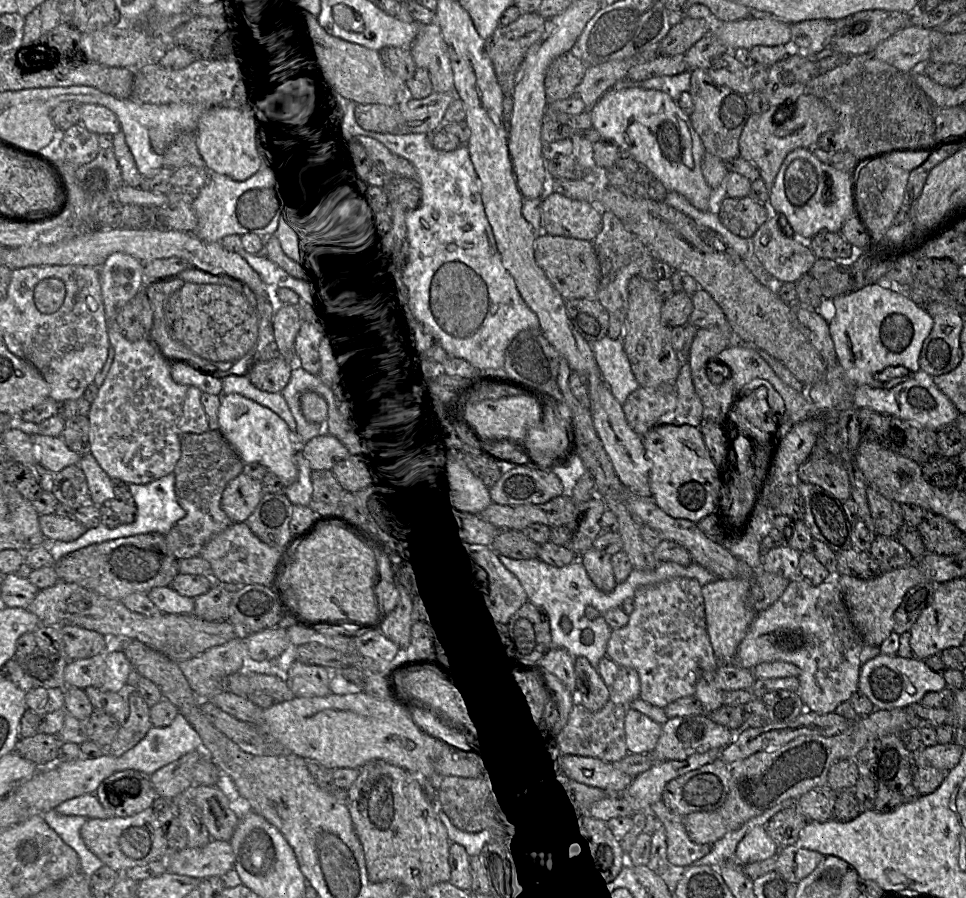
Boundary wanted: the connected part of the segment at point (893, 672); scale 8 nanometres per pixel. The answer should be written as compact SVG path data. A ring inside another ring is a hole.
M880 653L862 664L858 691L869 698L875 709L883 710L905 708L912 703L919 703L926 693L940 691L946 686L944 676L931 670L925 660Z

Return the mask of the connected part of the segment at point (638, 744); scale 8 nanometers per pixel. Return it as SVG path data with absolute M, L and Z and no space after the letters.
M628 707L624 719L625 743L631 754L650 753L657 745L662 725Z

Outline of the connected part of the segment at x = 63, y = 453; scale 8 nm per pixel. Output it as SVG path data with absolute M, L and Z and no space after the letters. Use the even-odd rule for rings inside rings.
M30 435L38 452L38 464L53 474L80 463L81 455L70 449L61 436Z

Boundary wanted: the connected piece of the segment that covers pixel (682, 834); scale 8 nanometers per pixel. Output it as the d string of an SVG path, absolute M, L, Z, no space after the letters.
M662 800L651 804L649 811L655 814L665 829L667 860L671 865L689 867L710 852L711 844L692 841L685 828L683 816L673 812Z

